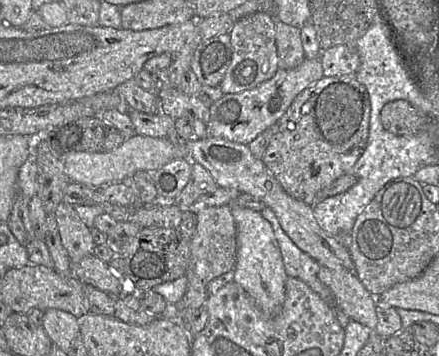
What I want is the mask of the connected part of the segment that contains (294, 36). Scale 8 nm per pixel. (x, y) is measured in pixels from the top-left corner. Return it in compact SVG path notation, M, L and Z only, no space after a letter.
M275 20L278 68L292 70L306 58L303 51L300 29Z

